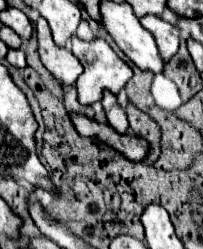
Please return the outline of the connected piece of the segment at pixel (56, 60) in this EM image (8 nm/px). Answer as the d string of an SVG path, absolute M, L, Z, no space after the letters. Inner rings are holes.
M44 18L36 24L36 38L38 38L38 52L42 64L50 70L50 74L62 82L62 84L74 84L76 78L82 74L82 66L78 64L76 56L68 52L66 48L60 48L54 44L50 36L50 26Z

